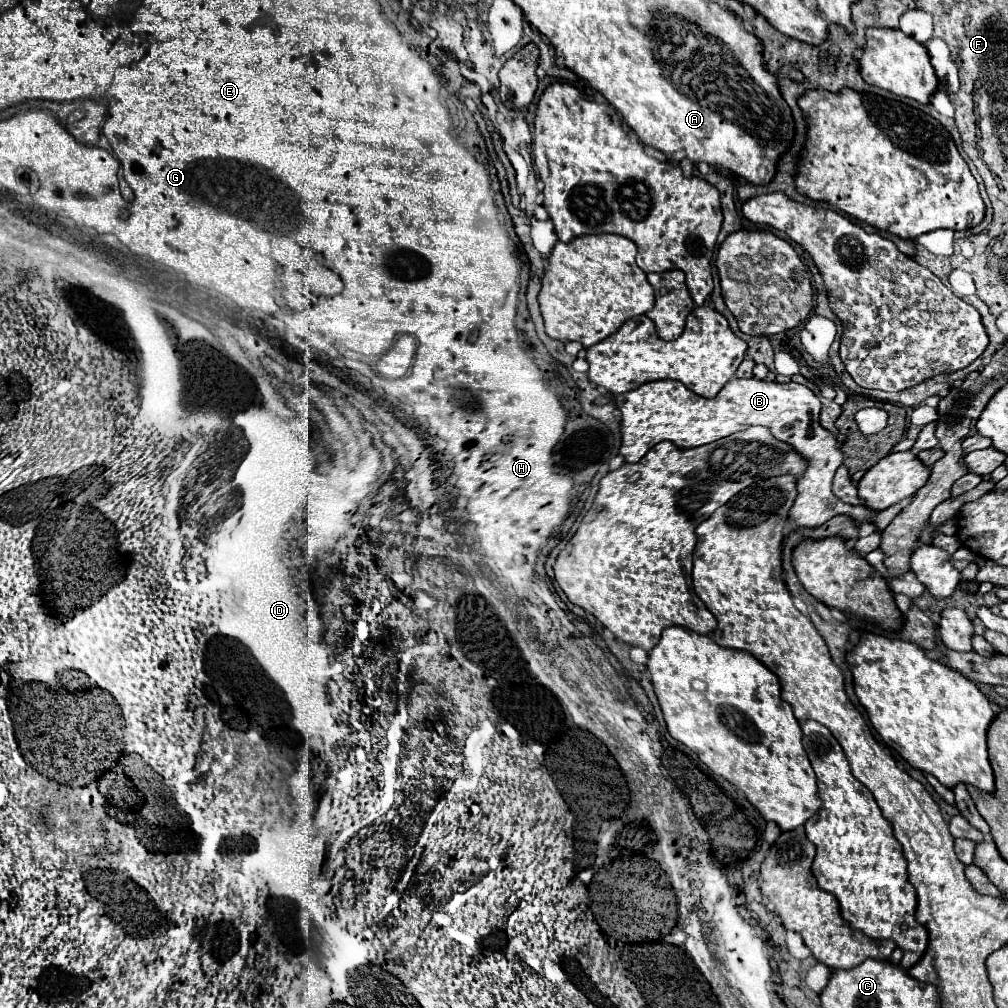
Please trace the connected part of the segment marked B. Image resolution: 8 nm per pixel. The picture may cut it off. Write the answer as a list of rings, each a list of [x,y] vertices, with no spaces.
[[[731,379],[717,397],[705,399],[691,393],[677,381],[649,381],[641,387],[615,397],[621,411],[621,447],[619,453],[627,463],[637,463],[655,443],[671,441],[681,449],[713,443],[721,437],[750,426],[767,427],[779,441],[789,443],[805,461],[807,469],[797,479],[797,497],[789,509],[789,521],[793,529],[815,529],[839,513],[847,513],[859,523],[867,523],[873,511],[857,505],[845,505],[831,493],[831,481],[837,467],[843,463],[833,433],[819,425],[821,401],[805,385],[799,383],[775,383],[759,379]]]

